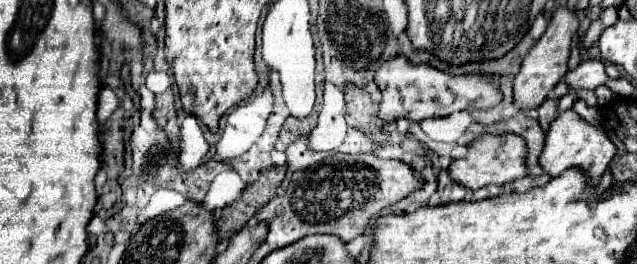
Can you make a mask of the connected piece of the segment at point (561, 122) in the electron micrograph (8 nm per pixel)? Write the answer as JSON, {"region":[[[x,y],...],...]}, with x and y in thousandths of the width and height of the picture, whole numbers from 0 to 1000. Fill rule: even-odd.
{"region":[[[890,417],[878,432],[868,477],[862,485],[859,523],[856,523],[856,561],[846,591],[846,621],[862,674],[878,667],[890,636],[909,636],[922,659],[925,705],[937,705],[940,674],[953,644],[962,591],[965,591],[965,545],[953,523],[950,492],[928,477],[925,462],[912,455],[900,417]]]}

